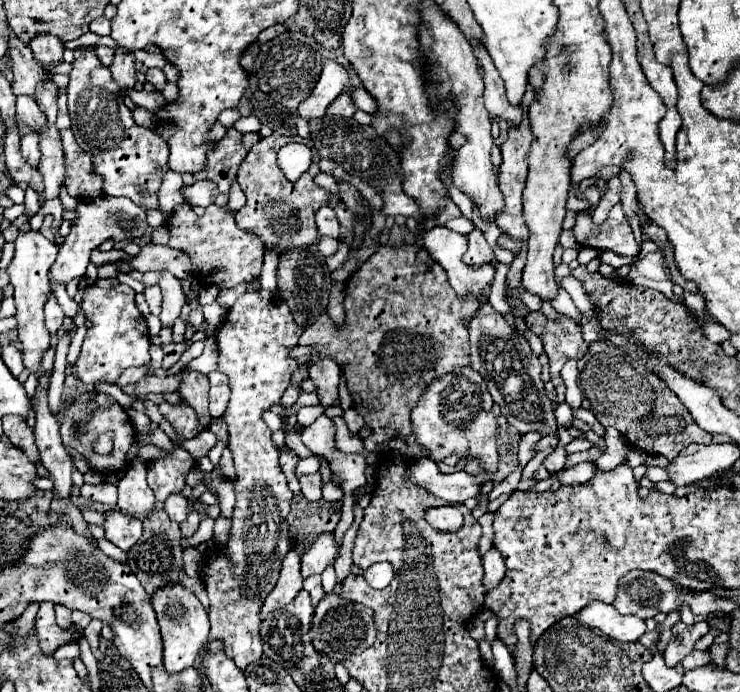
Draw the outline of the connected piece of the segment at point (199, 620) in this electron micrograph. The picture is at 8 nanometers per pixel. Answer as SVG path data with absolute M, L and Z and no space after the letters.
M169 583L167 587L161 587L151 595L151 605L157 613L157 621L161 625L161 637L163 637L163 665L169 673L183 671L187 667L193 667L199 647L207 641L209 635L209 619L205 607L199 603L199 599L185 589L179 583Z

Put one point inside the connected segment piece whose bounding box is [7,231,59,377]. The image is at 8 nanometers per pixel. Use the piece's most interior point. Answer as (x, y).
(29, 271)

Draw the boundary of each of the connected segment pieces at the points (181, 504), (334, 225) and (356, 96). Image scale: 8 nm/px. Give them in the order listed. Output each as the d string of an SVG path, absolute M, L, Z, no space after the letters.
M175 493L175 495L169 495L165 499L165 511L169 515L169 519L181 523L187 519L187 499L181 495L181 493Z
M321 207L315 213L315 221L317 221L319 235L327 235L327 237L335 237L335 239L339 237L339 221L331 207Z
M363 87L351 89L349 95L353 97L353 101L355 101L355 105L357 105L359 109L363 109L363 111L367 111L367 113L375 113L375 111L377 111L377 103L375 103L375 99L373 99Z

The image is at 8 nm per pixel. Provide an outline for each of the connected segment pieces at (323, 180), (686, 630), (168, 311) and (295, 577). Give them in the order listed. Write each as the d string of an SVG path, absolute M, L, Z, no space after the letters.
M319 173L319 175L315 175L315 185L319 185L319 187L323 187L323 189L327 189L327 191L335 191L337 193L337 181L335 181L335 177L333 175L329 175L329 173Z
M699 621L695 625L685 625L685 623L677 623L673 627L673 635L671 641L663 653L667 667L675 667L681 663L683 657L687 657L689 653L693 653L695 643L709 631L707 621Z
M161 271L163 277L159 281L163 289L163 311L159 315L163 327L173 327L177 317L181 315L181 307L185 305L185 295L179 285L179 279L167 271Z
M293 549L287 553L283 559L281 567L281 577L277 581L277 587L269 593L269 597L263 603L261 609L261 619L265 619L271 611L285 607L295 599L295 595L303 589L303 577L301 577L301 555L295 553Z

